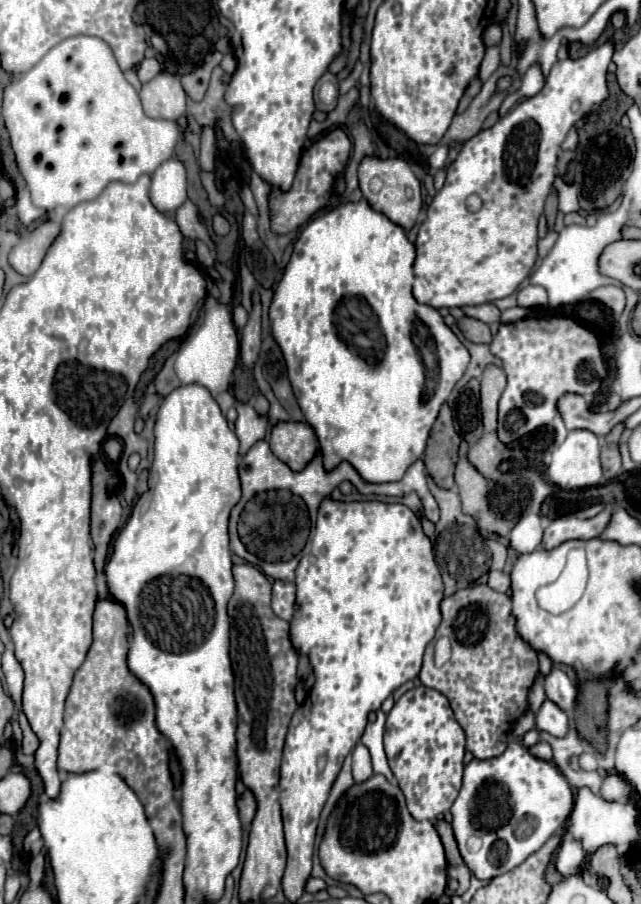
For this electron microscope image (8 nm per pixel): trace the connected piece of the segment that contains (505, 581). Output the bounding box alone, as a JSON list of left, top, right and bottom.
[489,572,511,592]

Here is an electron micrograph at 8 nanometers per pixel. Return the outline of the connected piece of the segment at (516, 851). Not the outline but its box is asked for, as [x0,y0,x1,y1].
[451,742,573,882]

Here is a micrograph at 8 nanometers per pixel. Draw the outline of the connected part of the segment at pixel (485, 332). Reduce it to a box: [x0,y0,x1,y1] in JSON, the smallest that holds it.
[457,318,491,344]

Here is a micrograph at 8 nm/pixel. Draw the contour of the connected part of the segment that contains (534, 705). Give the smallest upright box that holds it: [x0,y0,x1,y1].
[528,673,546,713]

